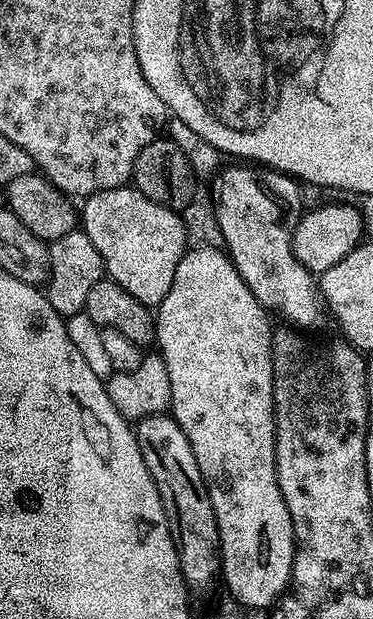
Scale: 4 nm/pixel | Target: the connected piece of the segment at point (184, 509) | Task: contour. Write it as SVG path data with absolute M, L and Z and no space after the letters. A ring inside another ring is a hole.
M168 412L139 419L134 429L138 448L142 448L142 460L146 460L146 468L150 468L150 476L154 476L154 484L158 484L158 496L162 496L162 504L166 508L172 539L176 542L176 551L180 554L180 567L184 578L189 587L204 586L215 574L217 577L220 570L220 537L208 489L202 480L202 472L198 472L198 460L194 460L194 448L190 448L190 440L186 440L186 432L182 432L182 428Z

